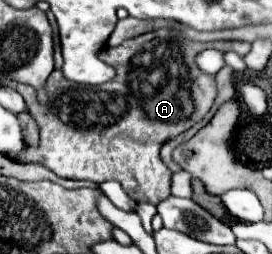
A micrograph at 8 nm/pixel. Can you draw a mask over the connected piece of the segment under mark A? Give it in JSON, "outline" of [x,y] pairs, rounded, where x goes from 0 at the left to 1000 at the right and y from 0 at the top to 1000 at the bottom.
{"outline":[[[592,110],[563,118],[496,150],[460,157],[452,173],[423,189],[379,189],[364,205],[364,228],[386,236],[386,252],[415,260],[430,276],[423,315],[386,323],[371,339],[371,457],[342,457],[342,472],[298,472],[298,457],[224,457],[224,441],[165,441],[140,390],[121,409],[99,409],[99,441],[121,461],[143,504],[143,567],[114,583],[114,630],[151,638],[180,669],[195,669],[224,701],[268,701],[268,709],[335,709],[335,717],[393,717],[430,709],[489,772],[496,795],[555,795],[585,803],[592,787],[629,772],[629,669],[599,646],[585,591],[607,559],[658,535],[665,520],[695,512],[724,480],[746,472],[746,457],[776,433],[798,339],[790,299],[768,299],[739,283],[717,252],[717,220],[761,189],[798,197],[864,197],[886,220],[901,220],[923,197],[923,173],[908,165],[702,165],[673,150],[651,118]]]}

